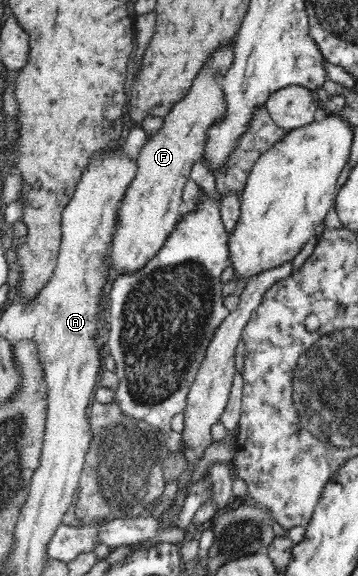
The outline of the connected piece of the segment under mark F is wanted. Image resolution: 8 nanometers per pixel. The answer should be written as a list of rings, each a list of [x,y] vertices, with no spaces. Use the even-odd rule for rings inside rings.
[[[232,49],[221,50],[212,61],[218,67],[217,75],[211,68],[196,79],[183,102],[176,103],[171,113],[164,119],[162,130],[149,138],[135,159],[137,171],[127,183],[115,213],[115,225],[108,243],[108,254],[111,257],[110,271],[115,277],[128,276],[145,267],[145,264],[157,255],[157,252],[169,233],[173,231],[179,215],[184,208],[181,198],[183,186],[189,178],[192,165],[201,160],[205,127],[213,123],[225,111],[225,101],[219,79],[227,71],[233,59]]]

